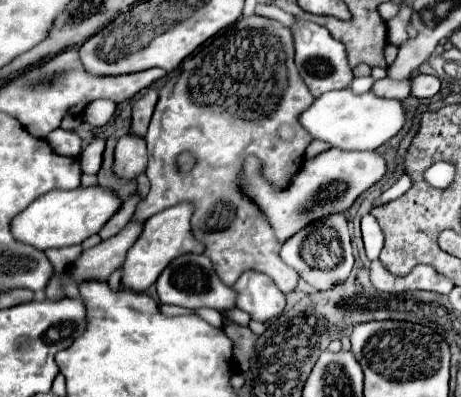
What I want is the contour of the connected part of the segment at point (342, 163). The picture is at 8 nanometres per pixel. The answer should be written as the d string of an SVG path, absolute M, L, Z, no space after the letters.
M328 149L326 153L303 163L300 171L290 181L288 189L276 191L260 177L260 163L258 159L250 157L244 163L242 171L242 187L244 193L254 197L258 207L264 215L268 215L270 225L274 227L280 241L286 241L288 235L298 233L306 223L320 219L322 215L330 215L330 211L346 211L354 199L372 187L386 171L386 161L376 151L340 151Z

